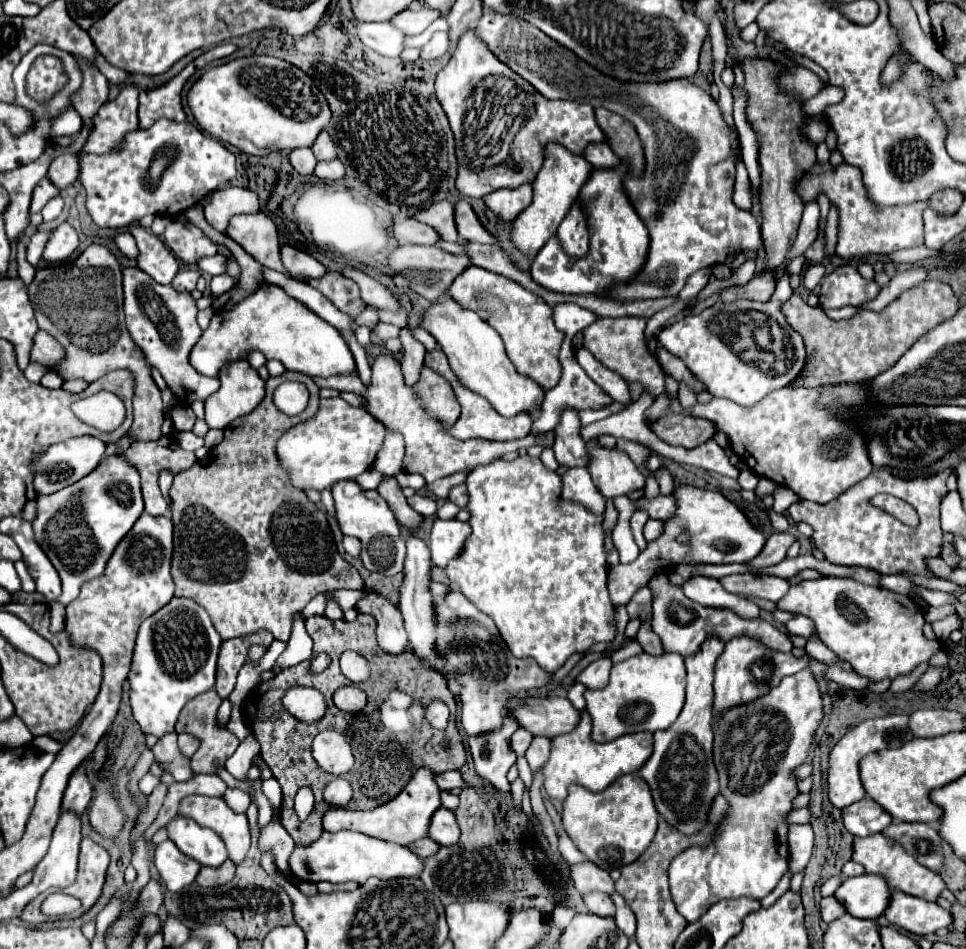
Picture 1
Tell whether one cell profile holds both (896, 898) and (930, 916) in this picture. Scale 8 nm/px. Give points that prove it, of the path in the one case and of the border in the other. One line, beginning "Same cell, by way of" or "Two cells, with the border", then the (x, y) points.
Same cell, by way of (915, 903)

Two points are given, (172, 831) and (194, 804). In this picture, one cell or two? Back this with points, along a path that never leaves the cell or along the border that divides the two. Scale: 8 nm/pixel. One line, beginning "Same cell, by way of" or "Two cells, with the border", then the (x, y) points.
Two cells, with the border (178, 814), (191, 818), (201, 827), (215, 831), (223, 840), (223, 843), (225, 843), (228, 858)

